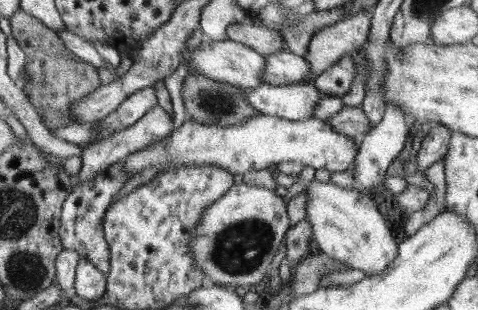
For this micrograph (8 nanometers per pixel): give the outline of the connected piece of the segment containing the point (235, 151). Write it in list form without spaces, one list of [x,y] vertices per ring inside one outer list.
[[[257,113],[243,123],[219,127],[211,123],[201,123],[191,119],[185,119],[184,123],[174,129],[167,137],[130,153],[119,163],[122,165],[122,172],[129,177],[141,172],[145,167],[167,167],[166,164],[173,163],[168,169],[180,168],[181,166],[196,166],[197,164],[216,165],[234,174],[243,174],[248,171],[265,169],[265,167],[283,162],[302,163],[313,169],[328,169],[330,172],[346,171],[351,168],[357,152],[357,139],[334,129],[325,120],[315,117],[309,119],[291,120],[281,116],[265,115]]]

